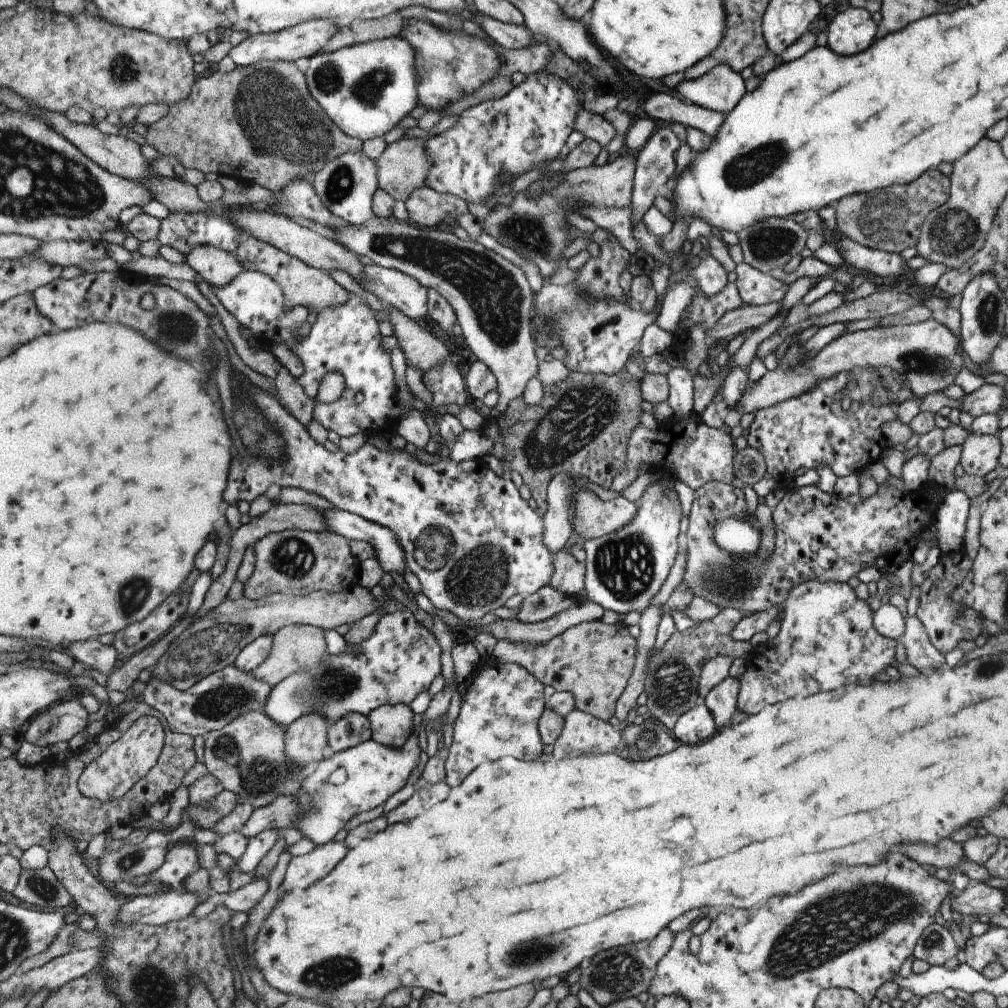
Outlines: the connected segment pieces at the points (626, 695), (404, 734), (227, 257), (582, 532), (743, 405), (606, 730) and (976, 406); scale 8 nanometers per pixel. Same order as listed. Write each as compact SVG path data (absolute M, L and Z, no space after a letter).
M649 606L639 614L639 636L635 638L635 660L633 660L633 670L631 676L627 678L625 692L619 694L617 706L615 706L615 718L623 724L627 714L637 708L637 698L641 692L645 692L645 670L647 670L647 660L653 648L655 648L655 638L657 638L657 628L661 622L661 608L659 606Z
M395 704L395 706L381 706L379 710L373 710L369 720L375 730L373 740L383 746L391 748L403 748L405 742L413 736L413 722L415 712L407 704Z
M195 246L195 252L191 252L185 262L201 274L213 290L231 284L241 272L245 272L245 262L241 262L237 254L213 246Z
M577 490L571 512L573 534L585 540L615 534L615 530L631 522L637 508L637 502L629 502L623 496L603 502L591 490Z
M927 320L911 326L881 326L869 328L861 332L849 332L837 336L833 342L825 344L813 358L803 360L797 366L789 368L775 368L765 372L757 382L749 384L743 396L737 400L735 410L741 414L755 414L763 408L771 408L779 402L795 398L803 392L809 392L817 382L831 378L839 372L853 372L859 368L891 368L897 374L903 374L905 380L911 384L911 392L917 398L925 398L927 394L945 392L953 386L953 378L963 366L965 356L957 352L961 346L961 338L947 332L947 328L939 322Z
M571 710L563 720L559 740L555 744L553 758L565 760L575 756L599 756L617 754L627 756L627 746L607 722L579 710Z
M983 384L981 388L965 394L959 412L967 412L971 418L979 418L981 414L995 414L1003 404L1005 388L995 384Z

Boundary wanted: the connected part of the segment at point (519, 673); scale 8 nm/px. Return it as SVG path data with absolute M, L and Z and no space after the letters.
M483 658L475 674L469 676L465 696L461 696L459 714L453 724L453 742L449 746L447 784L451 788L463 786L465 778L485 762L499 762L503 758L539 760L545 746L539 732L543 714L547 714L545 684L537 676L519 664L497 662L495 658L489 658L487 666Z

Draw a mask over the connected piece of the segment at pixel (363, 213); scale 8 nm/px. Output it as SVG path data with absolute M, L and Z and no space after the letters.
M347 152L335 158L329 166L325 166L317 176L313 176L313 186L321 198L321 202L339 218L343 218L351 226L363 226L375 216L373 198L379 188L379 166L377 160L369 158L365 152Z

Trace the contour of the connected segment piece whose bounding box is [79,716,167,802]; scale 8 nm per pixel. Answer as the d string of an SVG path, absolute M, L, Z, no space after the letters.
M155 716L139 718L139 722L135 722L135 726L131 726L131 730L123 734L121 740L117 740L95 762L91 762L91 766L87 766L87 770L83 772L83 778L79 780L79 790L83 792L83 796L97 802L123 800L127 792L131 792L131 788L139 784L149 774L151 768L157 766L165 748L165 734L167 730L165 730L163 720Z

